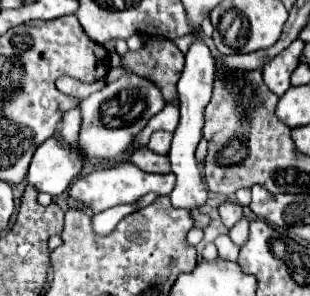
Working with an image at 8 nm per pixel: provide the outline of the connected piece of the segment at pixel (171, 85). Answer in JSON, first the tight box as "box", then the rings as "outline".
{"box":[122,36,184,102],"outline":[[[150,36],[140,50],[128,50],[122,56],[122,68],[152,80],[162,90],[166,102],[178,100],[176,82],[184,68],[184,54],[172,40]]]}

